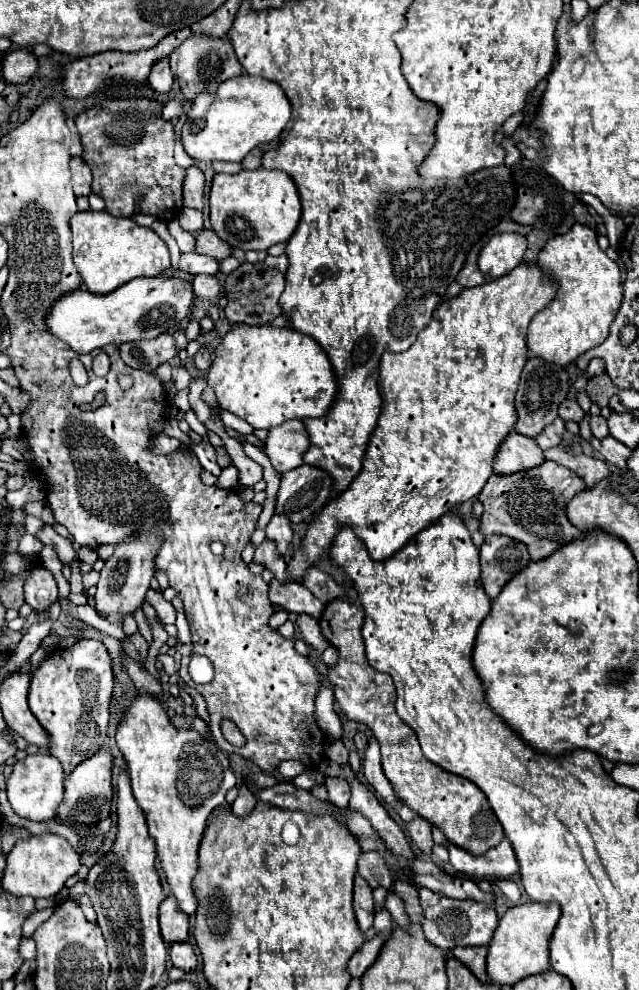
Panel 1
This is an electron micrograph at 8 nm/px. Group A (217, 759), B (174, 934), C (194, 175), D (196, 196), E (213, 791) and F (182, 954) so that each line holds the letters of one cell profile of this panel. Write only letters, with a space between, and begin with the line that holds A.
A E
B
C D
F

